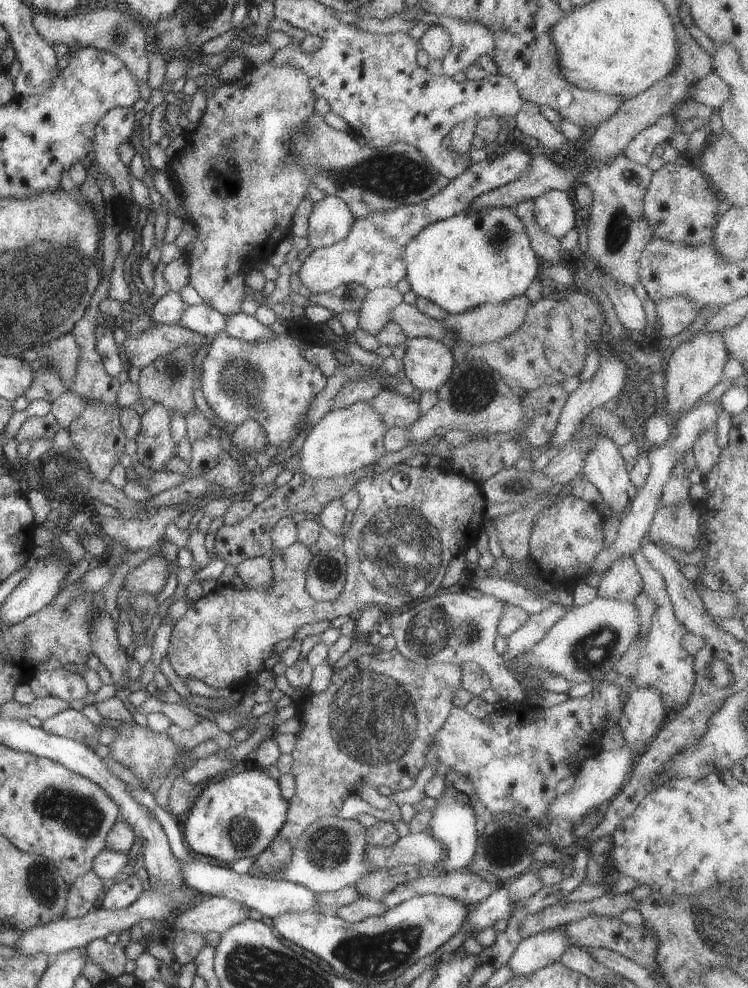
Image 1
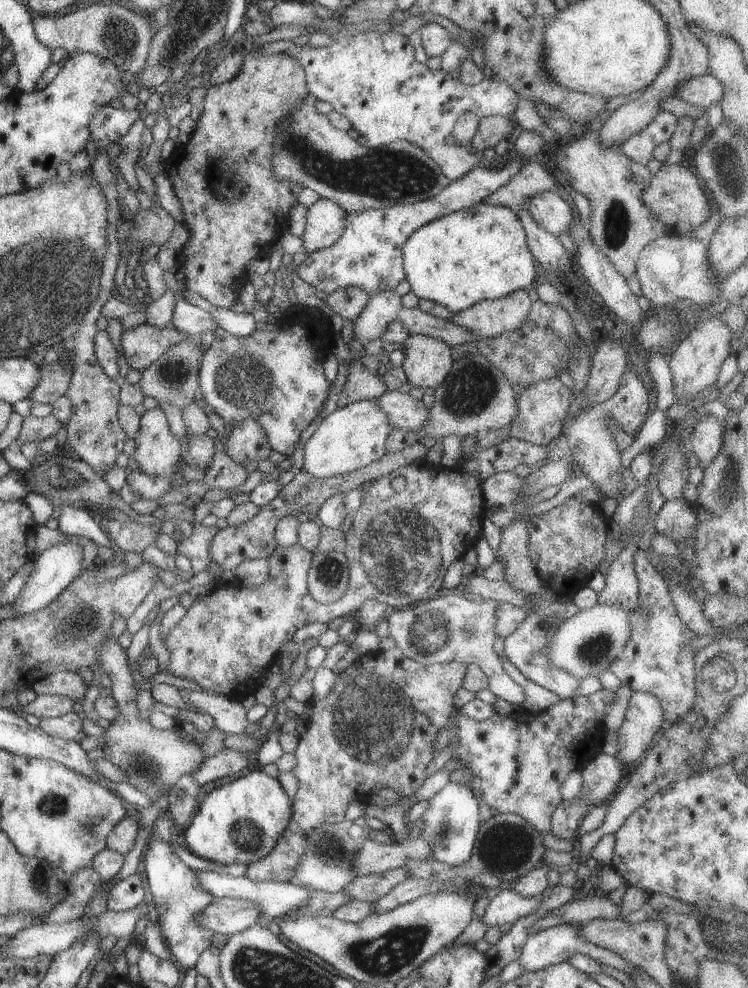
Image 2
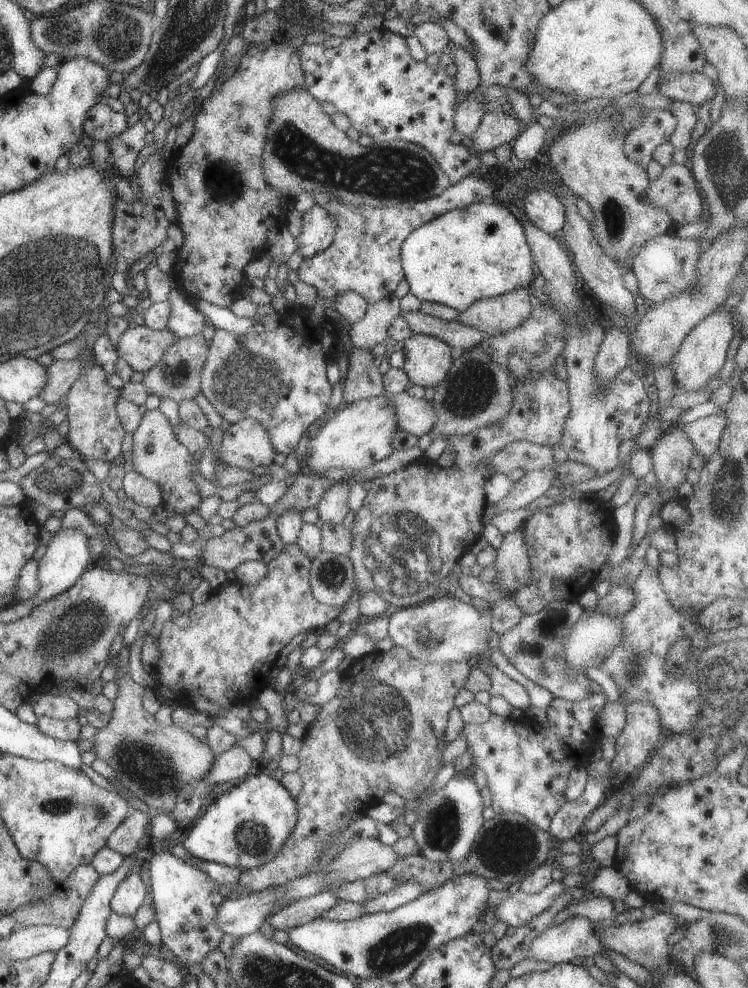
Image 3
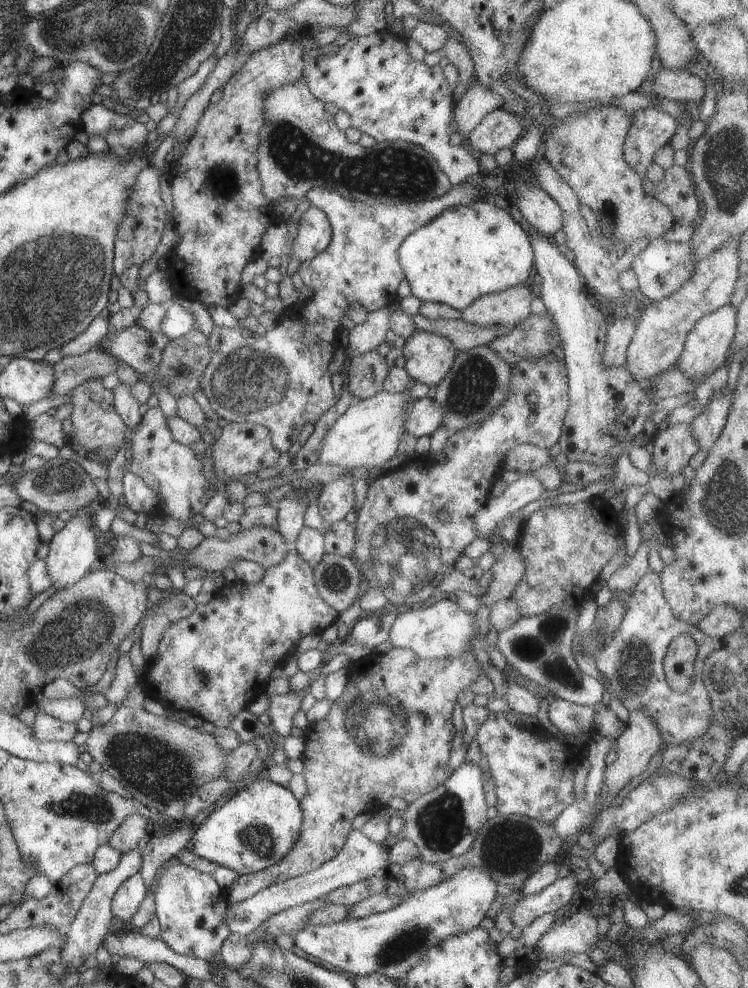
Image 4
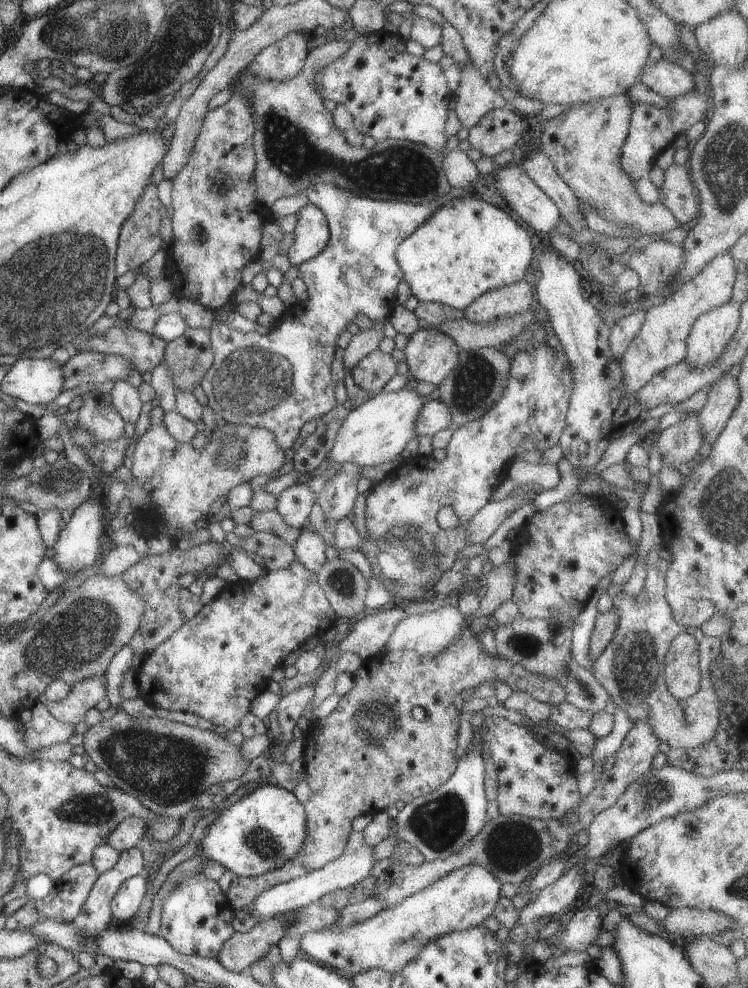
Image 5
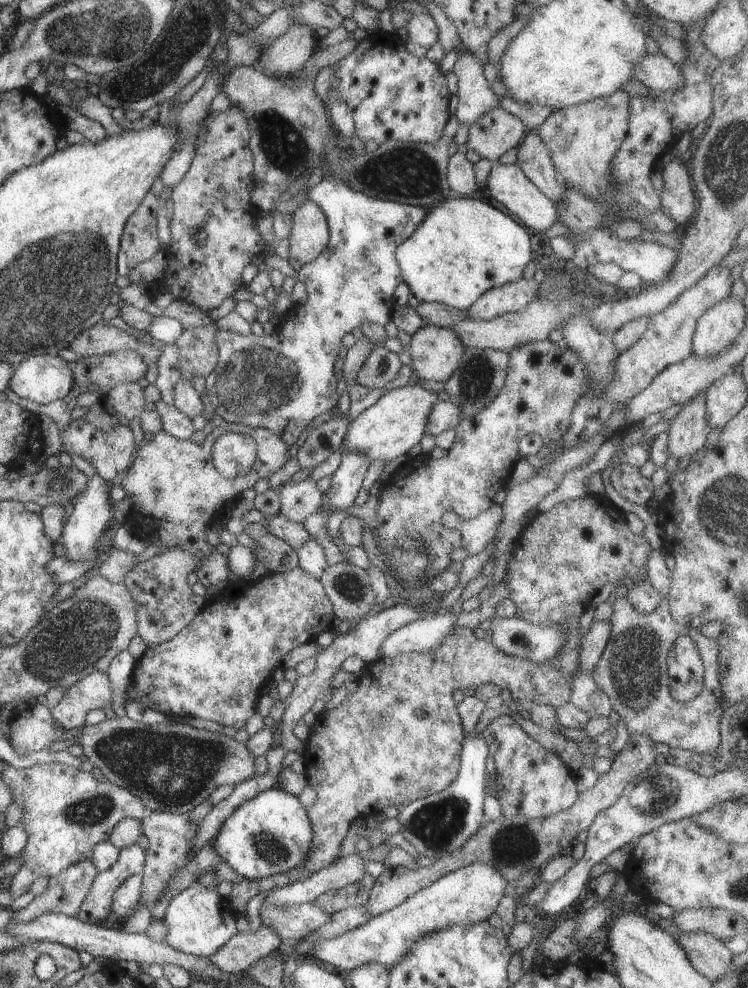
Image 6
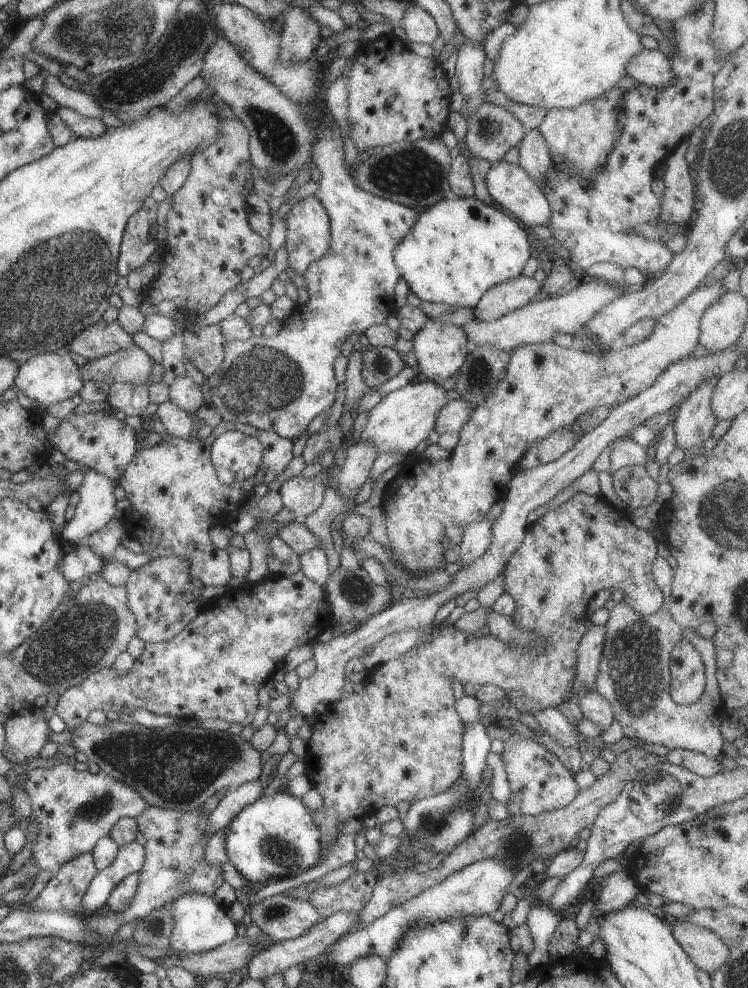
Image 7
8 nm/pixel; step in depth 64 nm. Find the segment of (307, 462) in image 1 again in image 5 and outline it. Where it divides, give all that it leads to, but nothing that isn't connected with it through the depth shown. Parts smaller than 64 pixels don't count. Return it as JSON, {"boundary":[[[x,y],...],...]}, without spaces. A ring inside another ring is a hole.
{"boundary":[[[413,384],[394,392],[384,390],[376,393],[371,400],[351,410],[344,419],[334,446],[327,454],[338,466],[356,463],[363,466],[378,466],[383,462],[395,461],[398,454],[417,436],[415,424],[418,414],[430,396],[418,395]]]}

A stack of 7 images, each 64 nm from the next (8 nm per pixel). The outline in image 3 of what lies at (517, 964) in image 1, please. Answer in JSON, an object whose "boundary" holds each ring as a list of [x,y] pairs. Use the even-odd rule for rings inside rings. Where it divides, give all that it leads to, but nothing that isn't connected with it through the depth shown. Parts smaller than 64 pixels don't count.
{"boundary":[[[573,916],[568,917],[560,924],[552,924],[540,936],[537,936],[531,944],[530,958],[558,964],[573,962],[573,959],[577,956],[587,957],[588,959],[595,958],[597,954],[602,954],[608,958],[595,935],[593,921],[585,916]]]}

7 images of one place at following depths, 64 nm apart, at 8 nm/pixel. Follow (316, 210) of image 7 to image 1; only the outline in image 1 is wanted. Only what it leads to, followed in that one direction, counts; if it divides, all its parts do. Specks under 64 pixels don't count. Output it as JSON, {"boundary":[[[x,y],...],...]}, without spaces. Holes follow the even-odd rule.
{"boundary":[[[326,196],[315,202],[309,214],[310,248],[314,251],[343,240],[352,230],[356,217],[348,204],[336,196]]]}

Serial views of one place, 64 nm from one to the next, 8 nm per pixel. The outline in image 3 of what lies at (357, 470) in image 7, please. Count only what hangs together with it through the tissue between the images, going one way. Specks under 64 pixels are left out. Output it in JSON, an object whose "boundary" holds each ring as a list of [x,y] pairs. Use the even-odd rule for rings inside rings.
{"boundary":[[[338,481],[322,495],[320,502],[316,506],[321,525],[342,523],[343,518],[350,510],[348,504],[350,491],[350,483]]]}

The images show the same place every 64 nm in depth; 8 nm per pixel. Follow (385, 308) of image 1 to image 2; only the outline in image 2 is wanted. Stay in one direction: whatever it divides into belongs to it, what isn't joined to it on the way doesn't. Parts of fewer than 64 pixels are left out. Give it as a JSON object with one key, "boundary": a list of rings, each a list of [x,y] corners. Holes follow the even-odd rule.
{"boundary":[[[382,291],[369,297],[366,308],[353,322],[355,339],[363,345],[370,340],[383,338],[385,328],[397,319],[402,310],[401,296],[396,291]]]}

